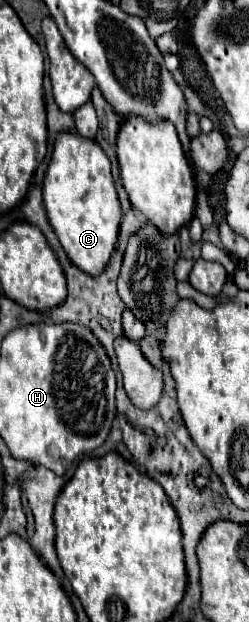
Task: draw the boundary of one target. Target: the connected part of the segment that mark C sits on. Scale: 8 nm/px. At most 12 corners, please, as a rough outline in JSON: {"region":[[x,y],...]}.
{"region":[[59,134],[43,180],[69,260],[101,274],[121,206],[97,142]]}

